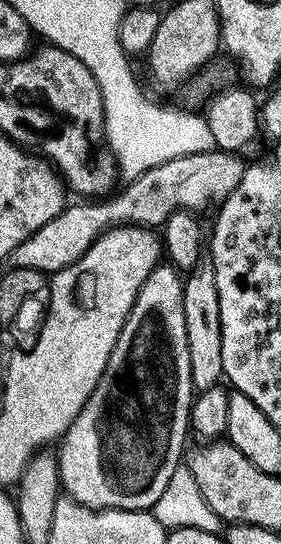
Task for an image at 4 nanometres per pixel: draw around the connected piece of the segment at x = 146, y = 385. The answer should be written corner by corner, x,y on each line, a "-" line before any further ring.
156,266
141,286
103,376
57,448
62,491
87,508
151,510
164,493
173,470
184,459
183,443
189,437
193,389
189,338
185,334
183,280
174,267
163,267

